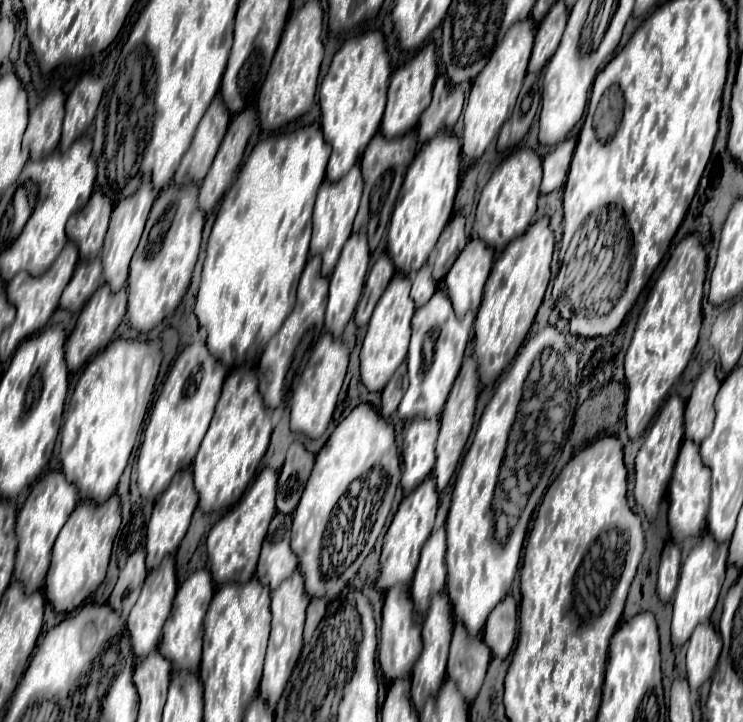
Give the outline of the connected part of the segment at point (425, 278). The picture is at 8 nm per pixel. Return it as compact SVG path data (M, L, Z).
M429 262L421 266L421 270L413 276L413 286L411 286L411 298L415 300L415 306L423 306L431 294L435 292L437 284L433 284L433 274L429 268Z

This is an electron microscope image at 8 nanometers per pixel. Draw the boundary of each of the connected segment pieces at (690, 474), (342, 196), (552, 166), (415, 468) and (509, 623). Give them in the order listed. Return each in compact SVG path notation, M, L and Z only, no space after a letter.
M683 440L681 452L677 456L677 464L673 468L673 476L669 482L669 528L671 536L677 542L683 542L691 534L699 532L705 528L705 518L707 518L707 508L709 508L709 482L711 482L711 472L705 468L701 456L699 456L699 446L693 440Z
M351 168L337 184L329 184L323 182L321 188L317 190L317 200L313 206L313 236L311 236L311 254L321 254L323 260L323 268L321 272L327 276L331 274L339 252L345 244L345 240L351 234L353 228L353 218L357 214L359 208L359 200L363 194L363 176L361 176L361 168Z
M567 136L565 140L561 140L561 144L555 144L555 148L543 158L541 194L549 194L565 184L573 148L575 148L575 140L571 136Z
M417 416L405 424L403 432L403 474L401 486L407 492L417 488L435 466L435 442L439 418Z
M505 596L497 608L489 614L489 620L485 622L483 640L489 644L491 652L497 658L505 658L515 642L517 634L517 602L511 596Z

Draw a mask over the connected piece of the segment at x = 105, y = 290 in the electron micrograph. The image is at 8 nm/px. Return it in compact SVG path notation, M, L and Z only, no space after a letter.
M103 284L81 308L77 324L67 340L65 360L69 370L79 370L93 354L107 346L119 322L121 314L115 314L113 294L109 286Z

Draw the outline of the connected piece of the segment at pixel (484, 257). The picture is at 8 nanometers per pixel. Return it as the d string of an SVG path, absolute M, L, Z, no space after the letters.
M473 236L445 276L447 294L457 314L465 314L469 310L475 312L479 308L491 266L493 248L489 248L489 244L485 244L481 238Z

